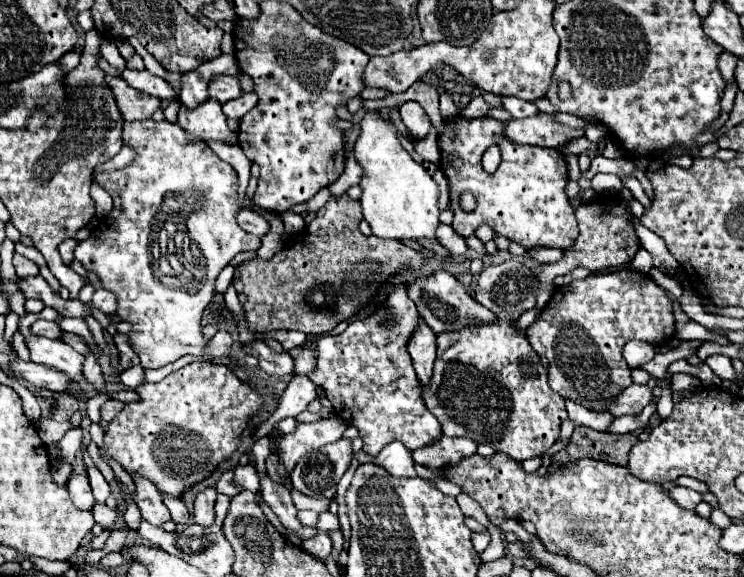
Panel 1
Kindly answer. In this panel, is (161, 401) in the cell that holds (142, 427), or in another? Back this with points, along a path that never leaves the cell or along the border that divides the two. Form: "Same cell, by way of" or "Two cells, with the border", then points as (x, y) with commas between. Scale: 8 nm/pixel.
Same cell, by way of (150, 415)

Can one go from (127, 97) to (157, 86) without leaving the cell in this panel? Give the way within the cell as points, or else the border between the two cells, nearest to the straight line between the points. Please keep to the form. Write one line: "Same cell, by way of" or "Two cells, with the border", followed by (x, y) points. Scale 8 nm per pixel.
Two cells, with the border (121, 78), (124, 78), (124, 81), (130, 87), (142, 93), (159, 97), (162, 100)

